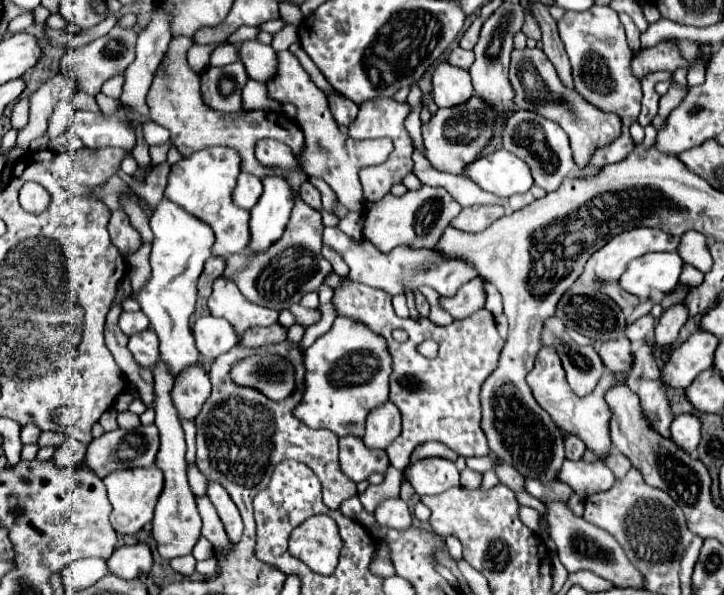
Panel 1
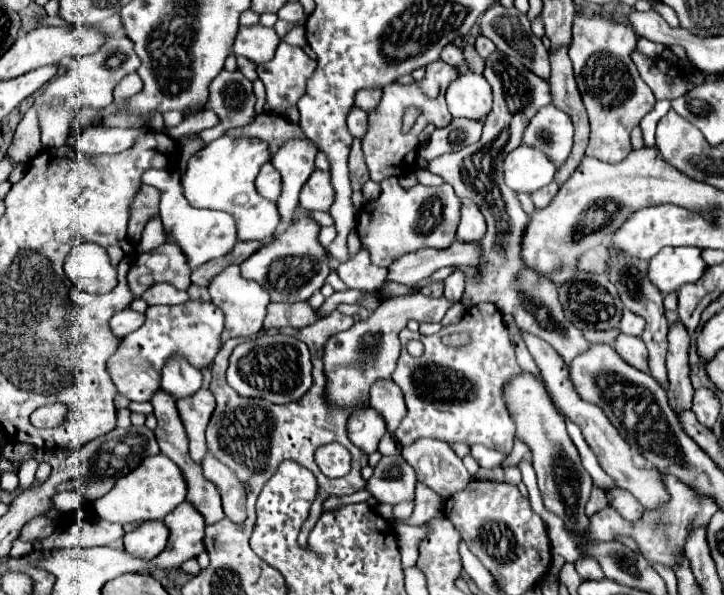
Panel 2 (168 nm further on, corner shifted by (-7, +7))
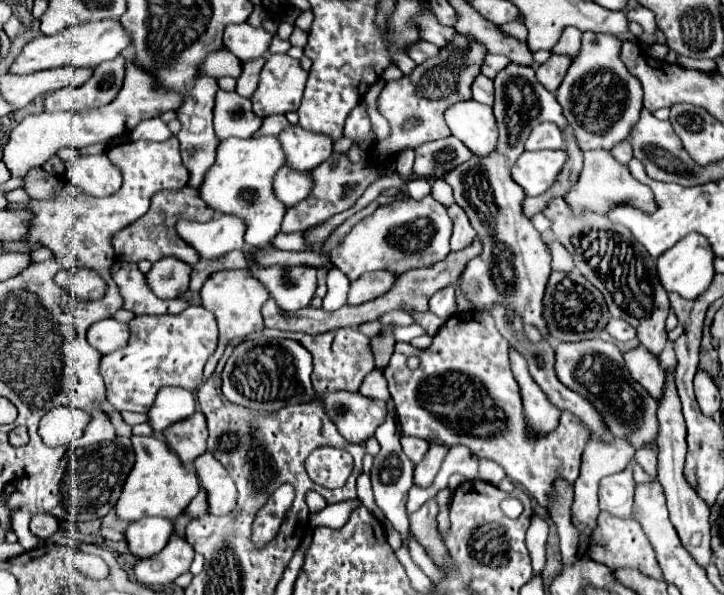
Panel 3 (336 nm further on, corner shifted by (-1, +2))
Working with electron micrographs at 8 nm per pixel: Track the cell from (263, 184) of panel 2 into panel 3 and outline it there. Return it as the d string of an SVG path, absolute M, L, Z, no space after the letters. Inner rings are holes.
M283 167L275 175L275 195L287 205L295 205L303 201L313 189L313 177L311 171L297 171L297 169L287 169Z

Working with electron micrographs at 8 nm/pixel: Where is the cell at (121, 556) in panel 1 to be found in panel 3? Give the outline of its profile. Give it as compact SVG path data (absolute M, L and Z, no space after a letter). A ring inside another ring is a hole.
M143 517L135 523L131 523L125 531L125 539L129 545L129 551L139 557L147 559L155 553L159 553L169 537L173 533L173 521L165 517Z

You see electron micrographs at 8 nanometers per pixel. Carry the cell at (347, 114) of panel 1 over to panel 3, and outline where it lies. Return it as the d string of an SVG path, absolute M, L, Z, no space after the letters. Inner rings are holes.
M359 101L359 105L349 113L347 123L345 123L345 135L351 137L355 143L359 143L359 139L367 137L371 131L369 125L369 115L367 115L367 107L365 101Z

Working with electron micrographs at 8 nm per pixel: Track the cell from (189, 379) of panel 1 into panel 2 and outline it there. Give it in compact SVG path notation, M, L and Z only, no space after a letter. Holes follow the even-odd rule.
M199 388L195 394L177 400L177 410L189 438L189 454L197 464L201 464L207 454L205 428L215 410L215 396L209 388Z

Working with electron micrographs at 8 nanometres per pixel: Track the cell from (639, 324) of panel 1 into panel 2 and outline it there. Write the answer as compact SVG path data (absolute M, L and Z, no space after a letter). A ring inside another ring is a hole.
M625 312L623 318L621 318L621 332L625 334L631 334L631 336L641 336L641 332L645 330L645 320L633 312Z

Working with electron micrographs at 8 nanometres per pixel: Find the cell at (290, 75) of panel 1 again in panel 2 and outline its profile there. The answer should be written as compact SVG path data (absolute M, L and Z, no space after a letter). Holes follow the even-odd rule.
M281 42L277 46L275 58L257 66L257 74L259 74L259 78L261 78L261 82L265 84L265 90L267 90L265 112L283 114L287 110L287 106L295 104L305 94L307 80L313 76L315 68L317 68L317 62L313 58L309 58L299 46L291 46L287 42Z

